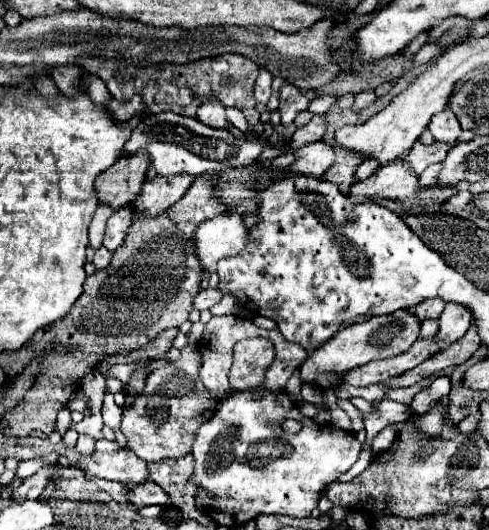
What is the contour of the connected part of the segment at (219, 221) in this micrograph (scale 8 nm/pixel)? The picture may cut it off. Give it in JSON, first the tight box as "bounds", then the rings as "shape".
{"bounds":[195,214,249,270],"shape":[[[219,214],[211,220],[205,220],[195,232],[197,256],[205,270],[213,270],[213,266],[221,258],[235,256],[249,242],[249,228],[245,226],[243,216],[237,214]]]}

